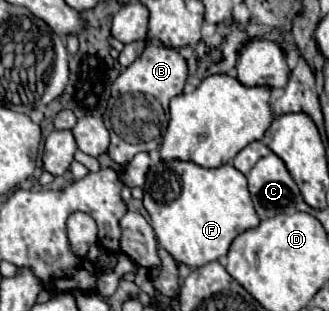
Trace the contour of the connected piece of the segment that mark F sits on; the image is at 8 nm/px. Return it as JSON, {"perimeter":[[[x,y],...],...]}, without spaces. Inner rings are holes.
{"perimeter":[[[152,160],[146,176],[146,184],[144,184],[144,208],[150,216],[158,244],[178,264],[186,264],[188,268],[198,268],[218,260],[220,256],[226,256],[232,240],[238,234],[252,230],[260,224],[248,194],[246,176],[238,172],[232,164],[224,164],[220,168],[208,170],[202,166],[196,166],[194,162],[154,162]]]}

